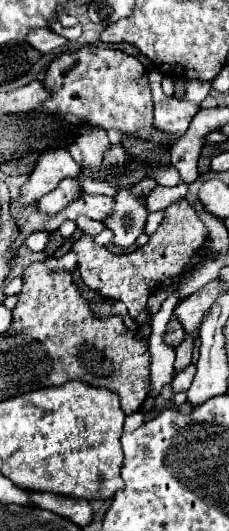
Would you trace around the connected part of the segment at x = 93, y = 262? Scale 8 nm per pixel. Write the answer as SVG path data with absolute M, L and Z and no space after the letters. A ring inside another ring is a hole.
M186 199L172 203L170 207L164 209L164 213L166 215L160 227L150 235L148 243L132 253L124 253L124 255L110 253L106 247L96 245L94 237L88 233L82 233L82 237L78 237L72 243L72 251L78 257L78 269L82 281L90 289L104 295L106 299L116 299L126 303L128 315L132 319L136 319L138 313L146 309L146 297L150 295L150 291L168 279L180 277L184 273L184 267L190 263L192 255L208 241L208 229L198 219L194 207Z

